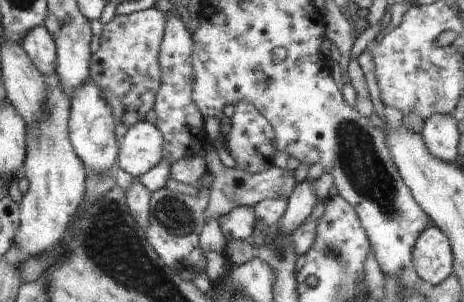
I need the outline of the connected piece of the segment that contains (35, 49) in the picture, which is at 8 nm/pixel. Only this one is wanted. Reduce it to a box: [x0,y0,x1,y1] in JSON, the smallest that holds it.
[19,25,56,75]

